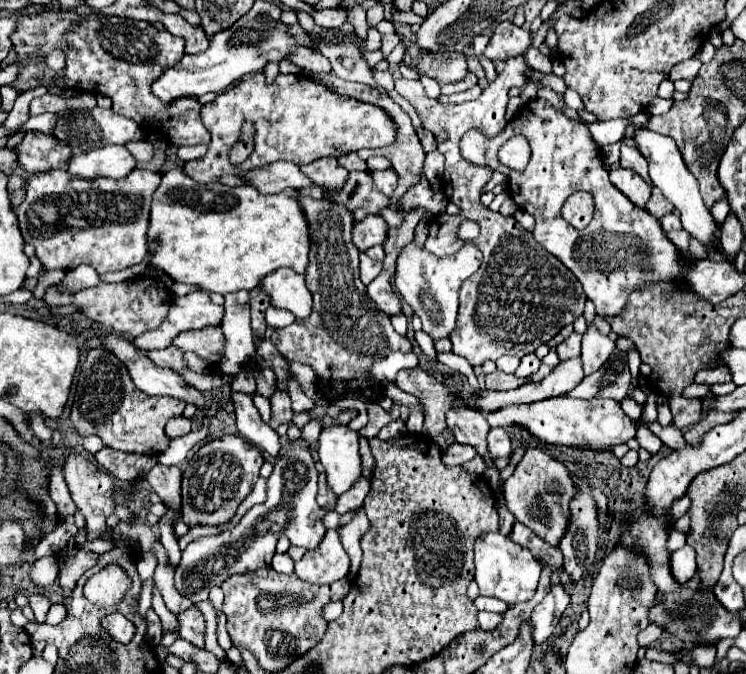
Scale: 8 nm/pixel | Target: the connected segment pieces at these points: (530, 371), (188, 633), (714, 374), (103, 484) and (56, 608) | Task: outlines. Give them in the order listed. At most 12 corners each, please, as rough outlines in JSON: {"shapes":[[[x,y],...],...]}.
{"shapes":[[[526,355],[516,369],[516,377],[530,377],[540,369],[536,355]],[[196,607],[176,615],[180,637],[200,647],[204,617]],[[722,365],[700,369],[694,383],[726,383],[730,373]],[[82,455],[64,461],[64,481],[90,539],[108,531],[114,477]],[[64,603],[52,605],[46,617],[48,625],[58,625],[66,619]]]}

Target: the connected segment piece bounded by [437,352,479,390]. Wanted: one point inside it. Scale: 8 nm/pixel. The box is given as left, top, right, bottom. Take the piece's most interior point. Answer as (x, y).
(454, 362)

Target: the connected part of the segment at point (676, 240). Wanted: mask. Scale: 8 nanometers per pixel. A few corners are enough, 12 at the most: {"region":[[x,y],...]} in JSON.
{"region":[[668,231],[666,237],[678,249],[686,249],[686,231]]}

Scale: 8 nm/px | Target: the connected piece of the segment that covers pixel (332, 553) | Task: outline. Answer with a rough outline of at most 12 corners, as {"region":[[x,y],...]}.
{"region":[[338,531],[296,563],[296,575],[328,585],[348,575]]}

